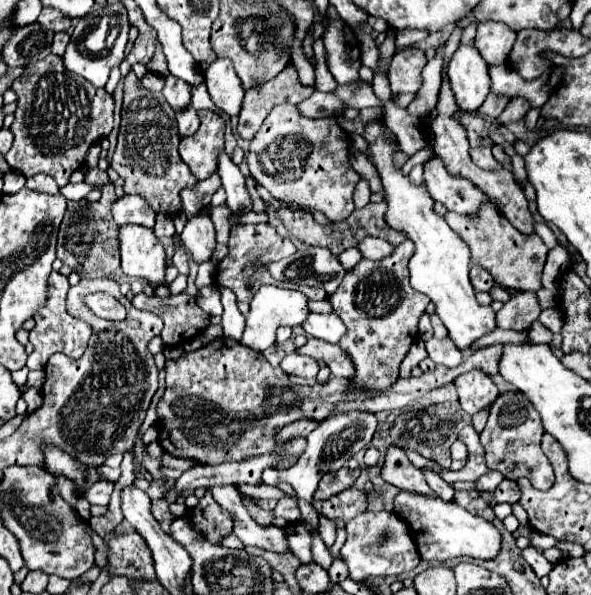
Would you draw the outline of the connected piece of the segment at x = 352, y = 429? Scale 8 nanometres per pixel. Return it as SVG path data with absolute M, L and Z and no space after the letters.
M343 412L343 414L331 414L323 424L319 424L309 436L307 436L307 450L305 454L299 458L299 462L291 468L285 468L285 470L277 470L277 468L267 468L263 470L263 482L265 484L271 484L271 486L277 486L281 482L289 484L295 494L297 494L297 502L299 502L299 510L301 510L301 516L303 516L303 522L309 524L309 532L311 532L311 554L313 554L313 562L323 566L325 570L329 570L329 566L333 564L333 558L331 558L331 552L329 548L325 546L321 534L319 534L319 516L317 516L317 510L313 508L313 492L321 480L323 474L327 474L329 470L337 470L341 466L345 466L345 462L355 456L361 448L365 448L371 438L373 438L373 432L377 428L377 418L375 414L367 414L367 412Z

